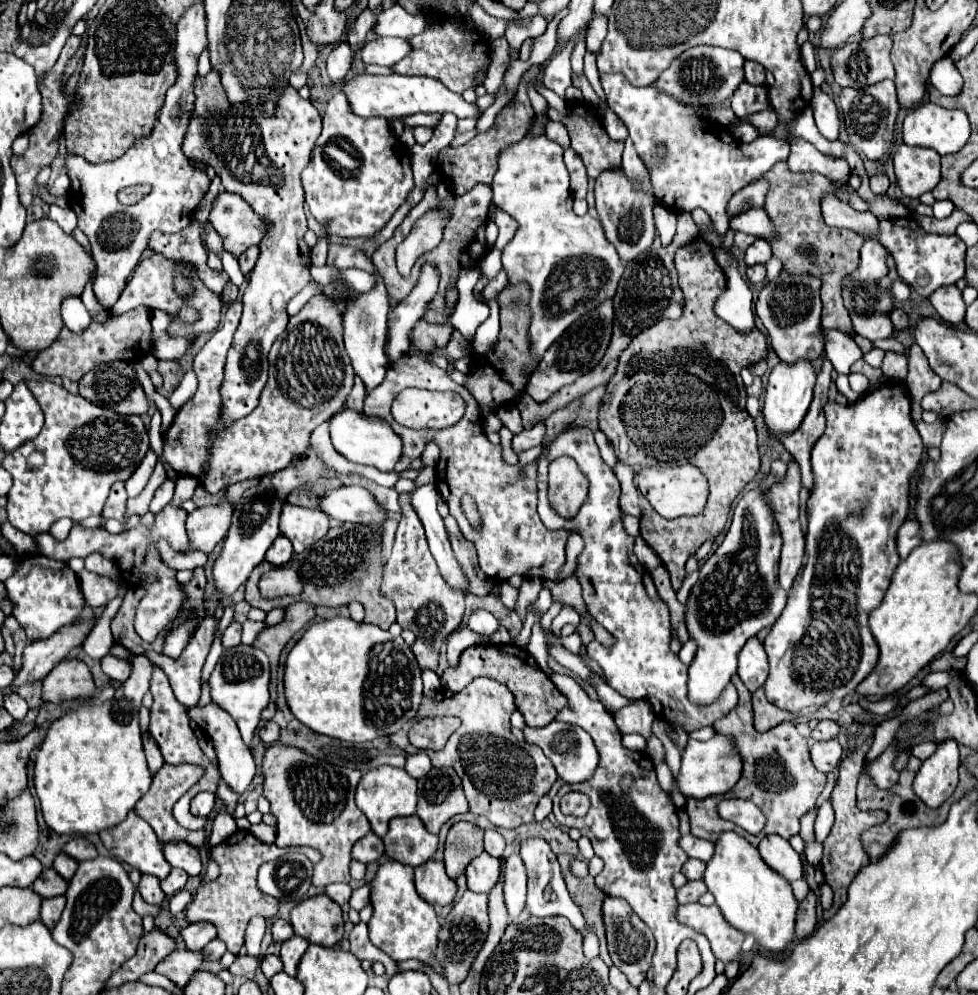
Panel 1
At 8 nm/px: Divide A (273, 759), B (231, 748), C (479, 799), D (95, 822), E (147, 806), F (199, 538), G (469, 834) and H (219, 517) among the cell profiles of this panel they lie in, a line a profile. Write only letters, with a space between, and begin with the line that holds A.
A
B
C
D
E
F H
G

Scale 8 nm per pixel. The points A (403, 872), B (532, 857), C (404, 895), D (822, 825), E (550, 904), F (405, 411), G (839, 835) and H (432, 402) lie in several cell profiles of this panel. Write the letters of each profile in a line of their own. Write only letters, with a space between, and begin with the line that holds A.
A C
B E
D
F H
G

